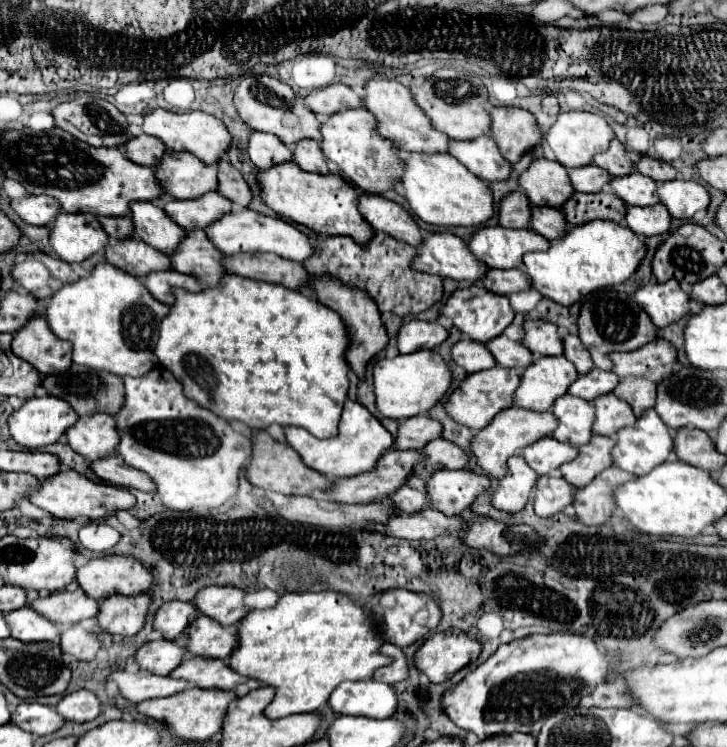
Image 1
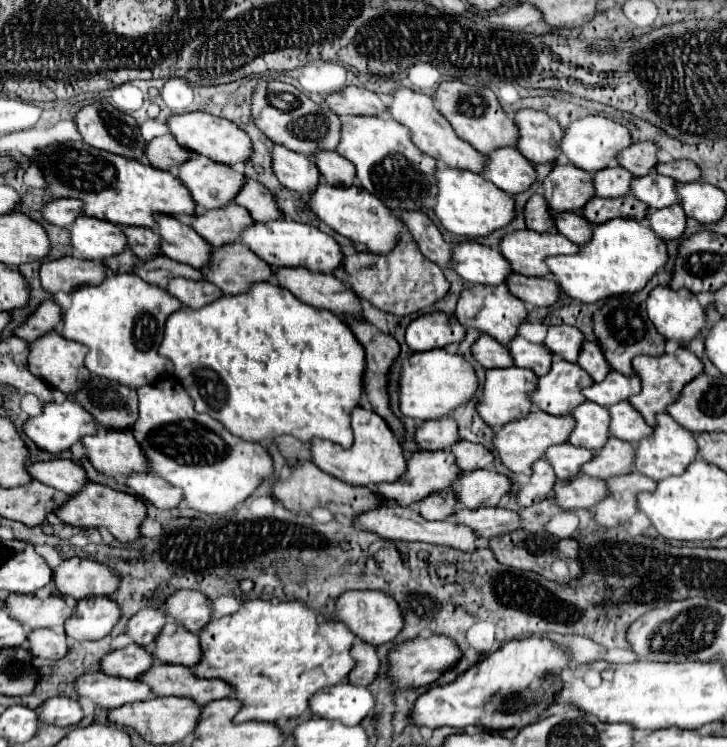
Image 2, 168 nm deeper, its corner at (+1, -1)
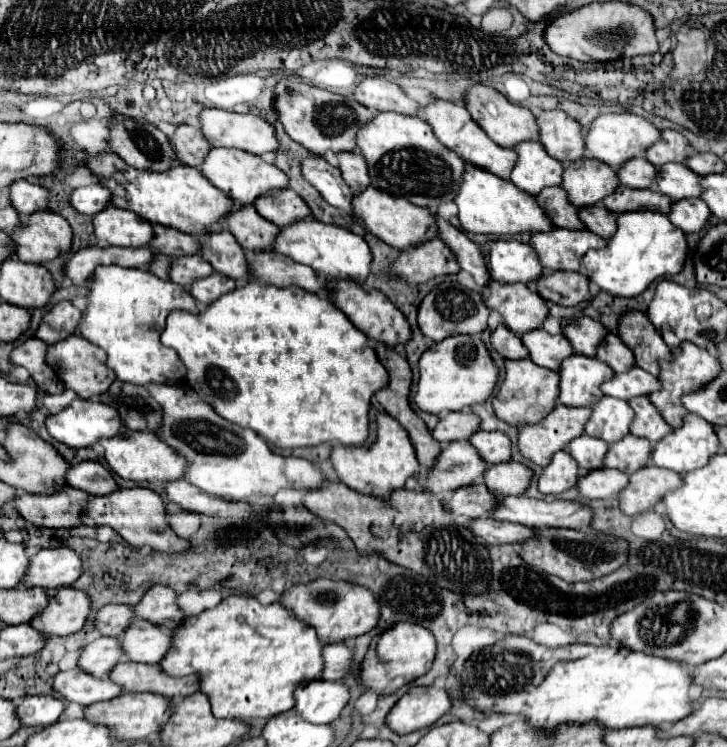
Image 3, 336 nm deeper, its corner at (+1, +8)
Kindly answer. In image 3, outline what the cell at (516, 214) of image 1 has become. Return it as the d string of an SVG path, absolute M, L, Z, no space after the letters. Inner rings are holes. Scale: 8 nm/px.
M544 187L536 195L538 205L544 209L548 219L554 227L566 227L566 229L582 229L582 223L578 223L576 207L568 203L566 193L562 187Z

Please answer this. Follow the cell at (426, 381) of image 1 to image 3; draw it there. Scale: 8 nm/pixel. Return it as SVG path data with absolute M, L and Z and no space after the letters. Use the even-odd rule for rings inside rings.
M454 335L434 343L422 353L422 375L418 381L418 393L414 403L434 415L448 411L462 411L474 403L482 403L492 395L498 381L498 369L490 359L488 349L480 341L480 335Z

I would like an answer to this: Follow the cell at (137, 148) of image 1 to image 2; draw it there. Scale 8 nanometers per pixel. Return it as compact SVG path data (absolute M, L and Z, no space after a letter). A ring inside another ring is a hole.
M172 134L154 138L146 148L146 156L154 168L172 170L172 172L176 172L178 166L190 158L190 154L192 152L188 148L182 148Z

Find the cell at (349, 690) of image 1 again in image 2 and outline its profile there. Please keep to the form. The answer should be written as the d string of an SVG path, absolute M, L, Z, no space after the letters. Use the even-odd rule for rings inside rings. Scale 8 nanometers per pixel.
M334 684L334 688L324 688L316 692L310 700L312 716L338 720L346 726L360 724L362 718L374 708L374 696L364 686L354 684Z

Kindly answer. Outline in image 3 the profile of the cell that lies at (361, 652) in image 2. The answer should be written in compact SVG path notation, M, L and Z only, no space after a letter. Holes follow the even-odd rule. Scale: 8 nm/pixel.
M330 643L324 647L324 673L322 679L338 681L346 677L354 665L354 647L348 643Z

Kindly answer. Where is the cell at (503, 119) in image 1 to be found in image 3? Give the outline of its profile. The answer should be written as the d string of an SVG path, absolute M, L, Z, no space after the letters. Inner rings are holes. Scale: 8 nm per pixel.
M542 111L536 117L540 143L546 153L558 161L574 161L584 157L584 139L578 121L564 111Z

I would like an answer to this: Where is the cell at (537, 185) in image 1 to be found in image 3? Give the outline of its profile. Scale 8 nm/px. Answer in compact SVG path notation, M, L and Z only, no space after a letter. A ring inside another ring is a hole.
M578 159L564 167L562 189L574 207L598 205L618 187L616 173L596 159Z

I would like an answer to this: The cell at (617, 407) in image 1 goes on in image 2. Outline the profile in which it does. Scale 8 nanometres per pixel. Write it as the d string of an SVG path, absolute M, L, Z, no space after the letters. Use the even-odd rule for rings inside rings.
M628 402L614 404L608 410L610 410L610 416L612 416L610 436L616 436L620 440L636 444L636 440L650 436L650 432L654 430L652 426L646 424L644 416L638 410L634 410Z

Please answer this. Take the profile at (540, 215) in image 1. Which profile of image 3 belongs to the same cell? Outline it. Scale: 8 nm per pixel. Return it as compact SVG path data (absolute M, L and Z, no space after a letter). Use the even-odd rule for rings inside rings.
M602 205L582 207L578 209L578 217L584 223L584 227L604 239L608 239L614 233L614 215L606 211Z

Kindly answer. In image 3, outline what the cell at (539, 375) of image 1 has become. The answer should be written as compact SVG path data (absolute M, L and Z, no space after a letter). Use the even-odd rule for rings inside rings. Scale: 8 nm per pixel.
M570 355L560 365L560 395L562 405L588 407L602 397L600 385L614 375L602 361L586 355Z

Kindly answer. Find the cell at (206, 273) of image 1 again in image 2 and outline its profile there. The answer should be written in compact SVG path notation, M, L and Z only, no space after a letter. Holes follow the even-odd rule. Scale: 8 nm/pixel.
M240 242L214 248L212 262L202 272L206 280L216 284L224 294L242 294L250 284L270 282L274 278L272 266Z

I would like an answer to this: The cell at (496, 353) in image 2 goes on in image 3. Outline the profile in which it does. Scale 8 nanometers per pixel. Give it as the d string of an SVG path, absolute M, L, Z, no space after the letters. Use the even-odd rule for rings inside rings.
M502 323L492 331L490 345L504 359L524 359L526 357L526 349L522 347L520 337L514 335L512 331L508 331Z

